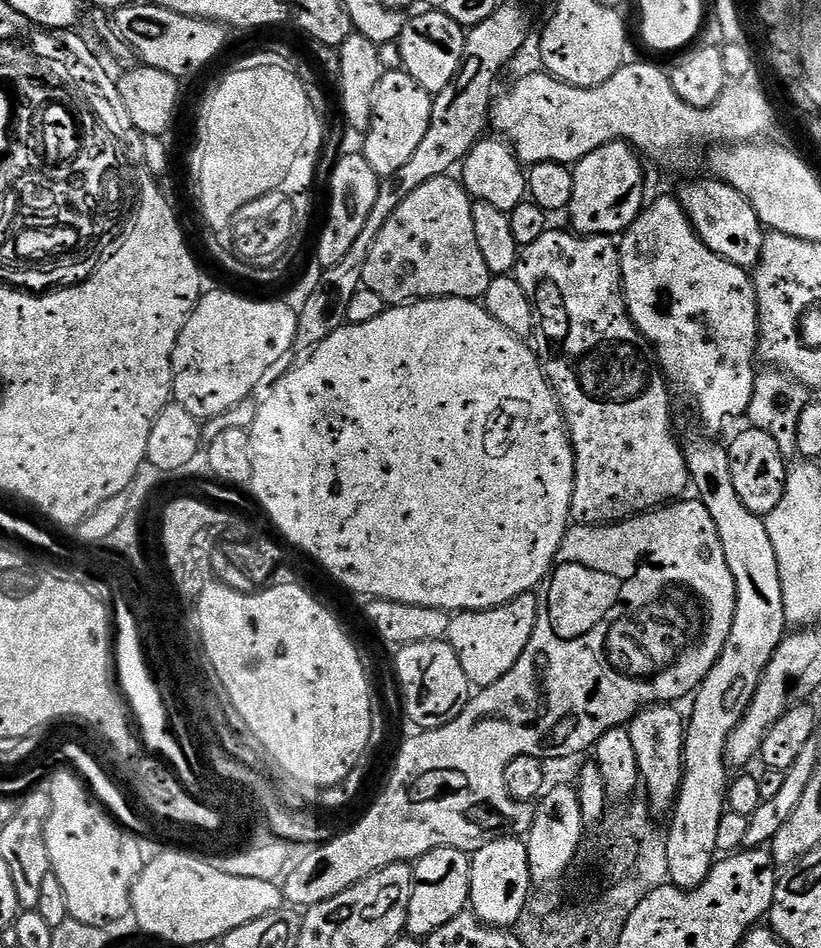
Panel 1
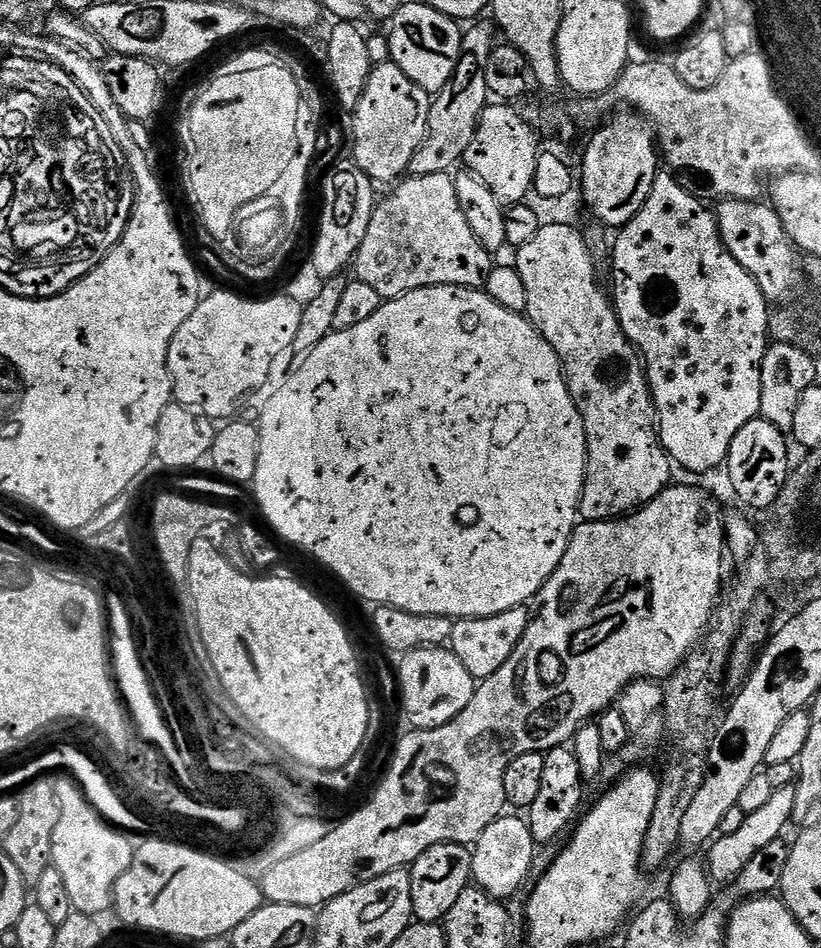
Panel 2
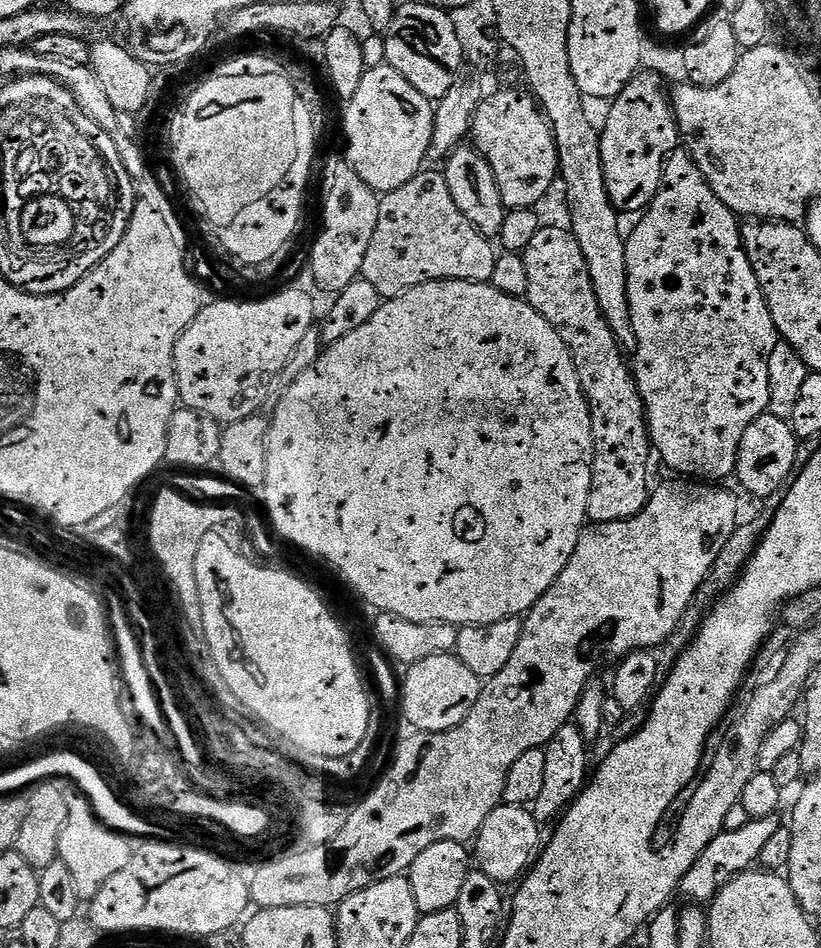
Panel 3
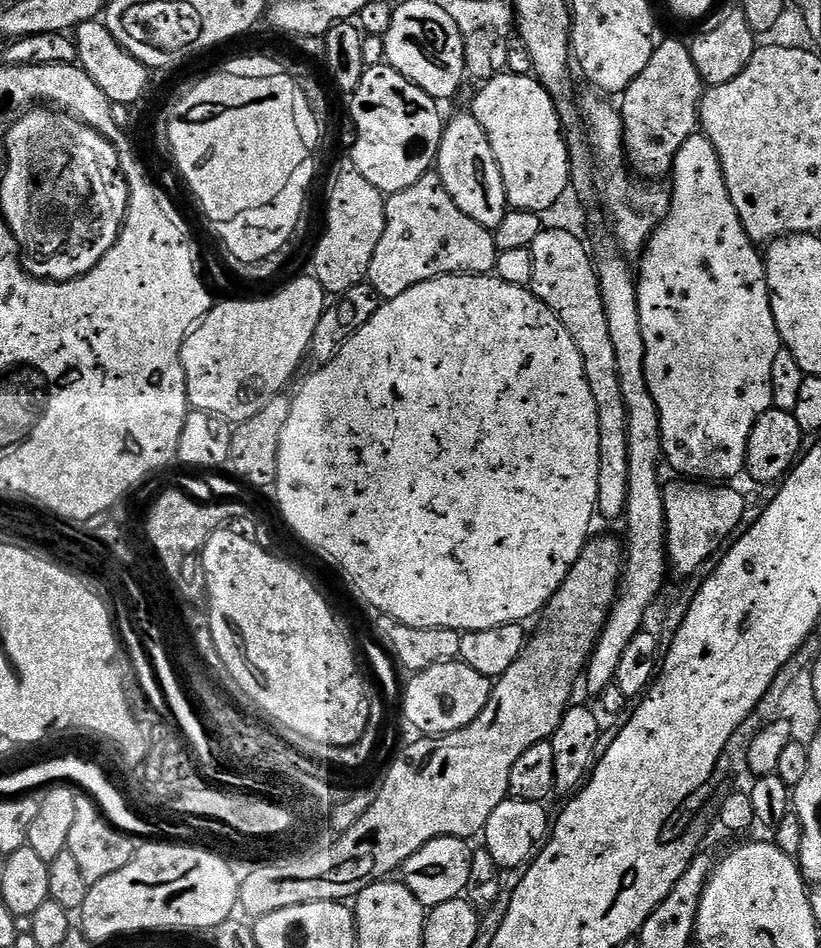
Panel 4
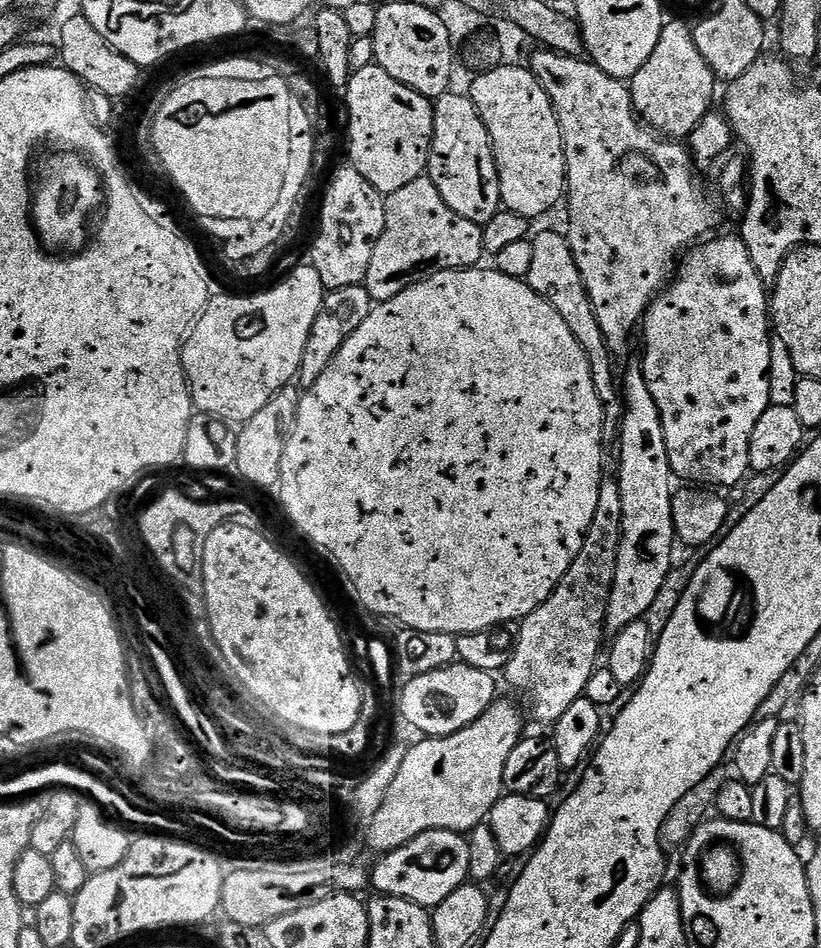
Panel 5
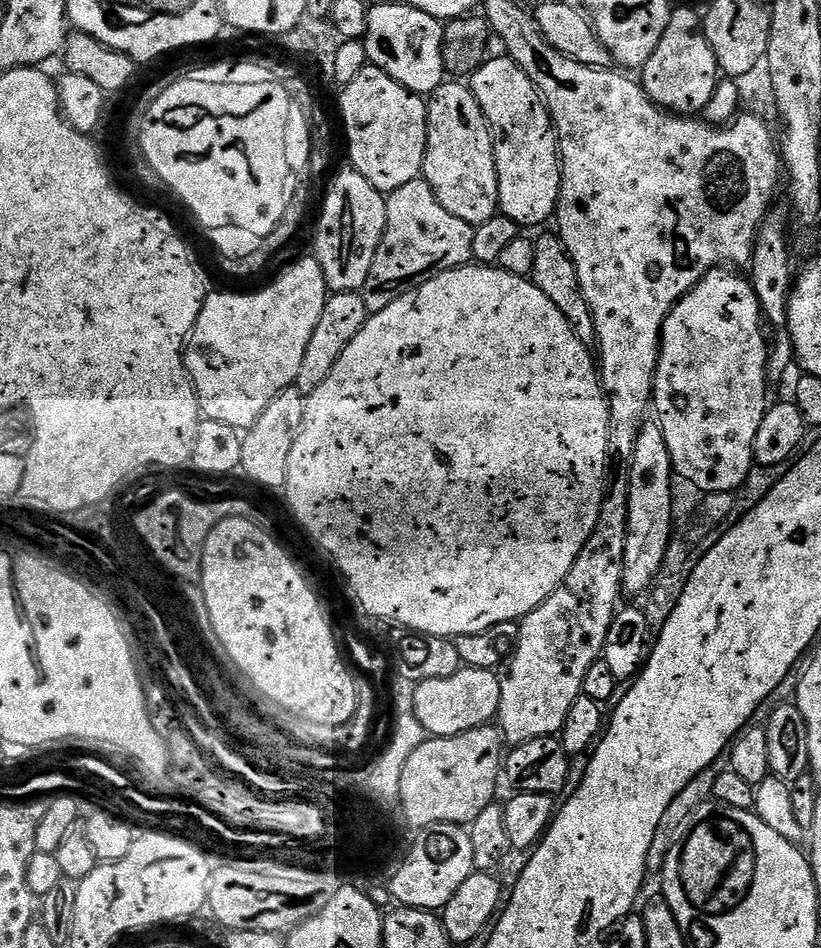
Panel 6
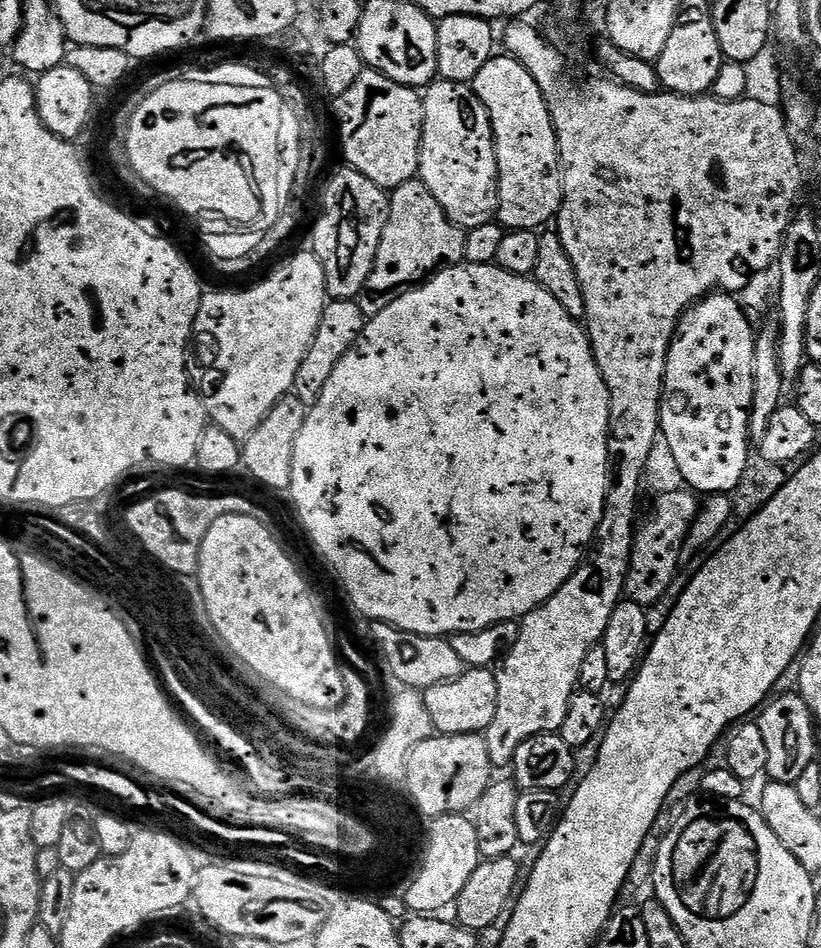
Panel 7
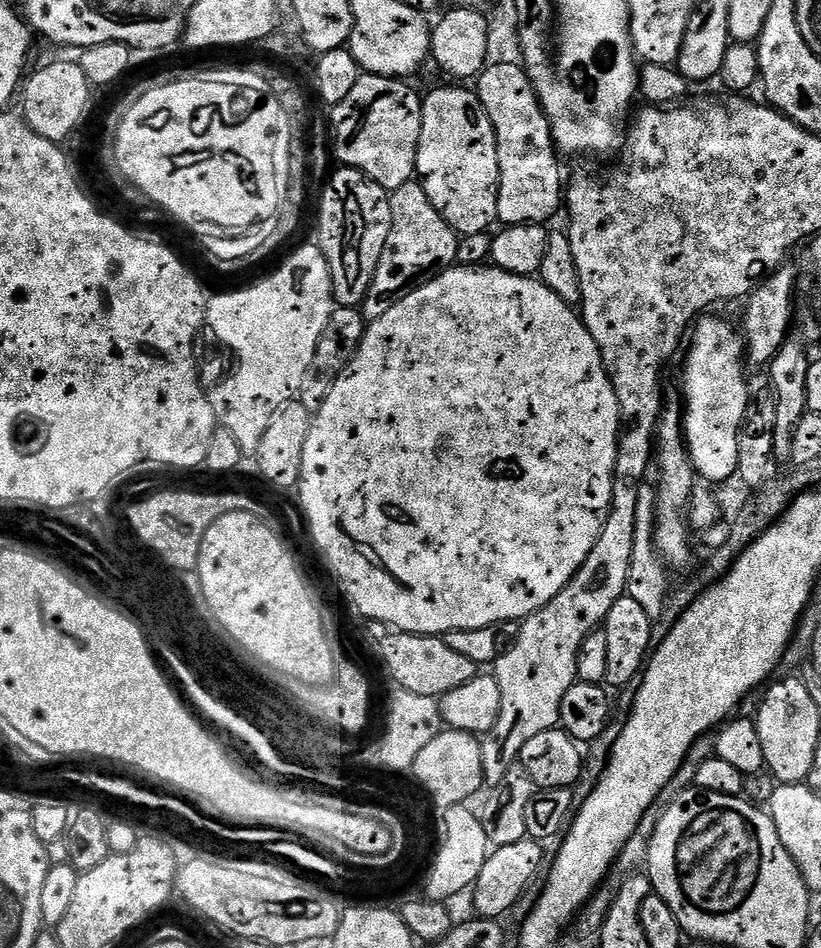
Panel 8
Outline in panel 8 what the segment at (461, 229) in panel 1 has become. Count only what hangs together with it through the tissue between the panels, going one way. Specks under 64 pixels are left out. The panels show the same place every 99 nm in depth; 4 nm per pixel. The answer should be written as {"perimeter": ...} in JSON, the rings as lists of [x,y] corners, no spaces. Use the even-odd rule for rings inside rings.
{"perimeter":[[[419,182],[398,186],[398,190],[390,193],[390,214],[390,234],[386,238],[382,258],[378,258],[374,278],[364,295],[362,311],[368,322],[382,318],[390,306],[402,302],[402,298],[456,264],[460,236],[446,222],[446,218],[434,210]]]}

